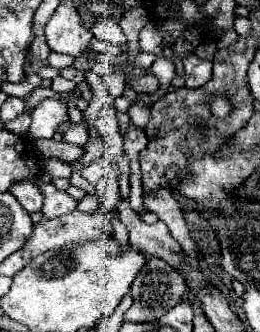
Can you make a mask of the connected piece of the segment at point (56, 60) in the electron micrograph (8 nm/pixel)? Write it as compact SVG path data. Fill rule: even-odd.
M51 53L49 59L47 59L47 63L53 65L53 67L57 67L57 69L63 69L63 67L73 65L73 57L67 57L63 53Z

